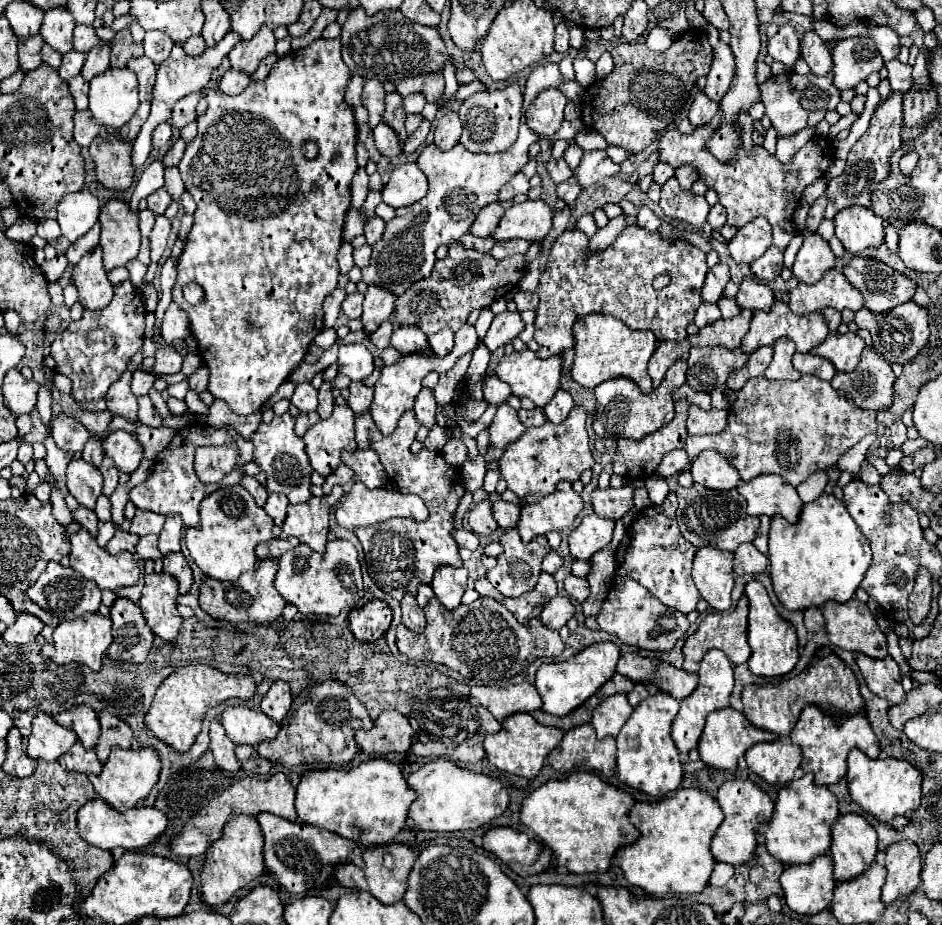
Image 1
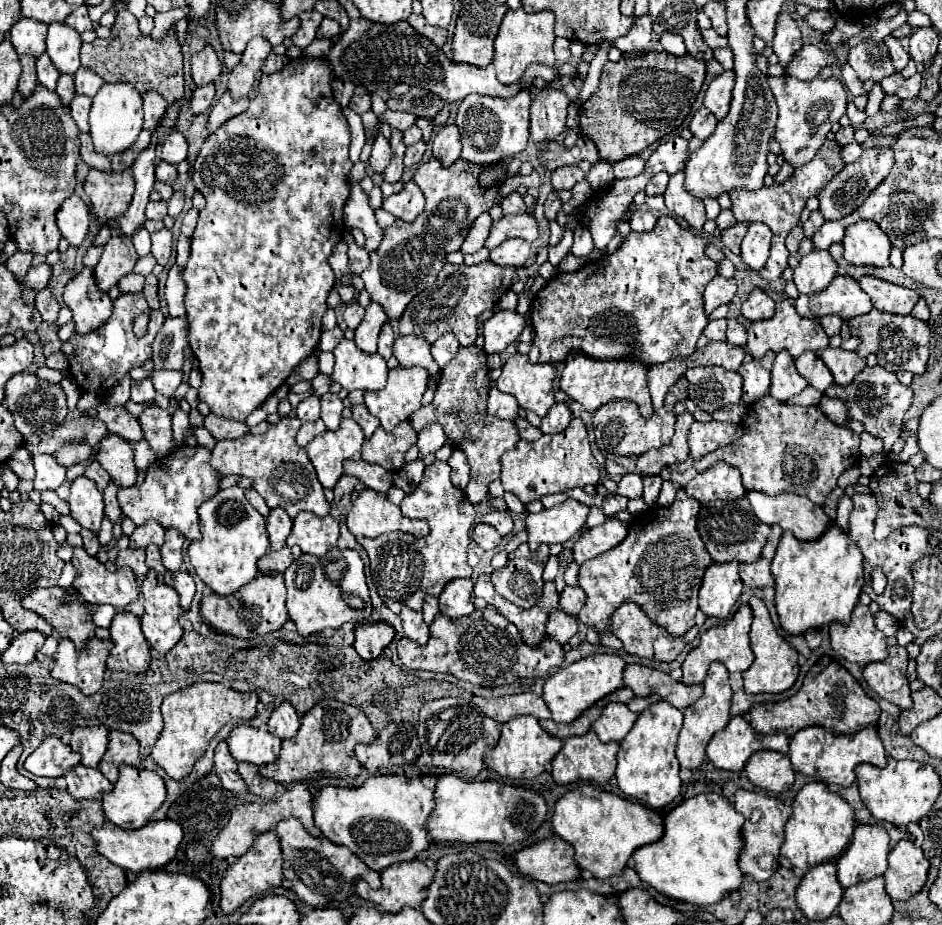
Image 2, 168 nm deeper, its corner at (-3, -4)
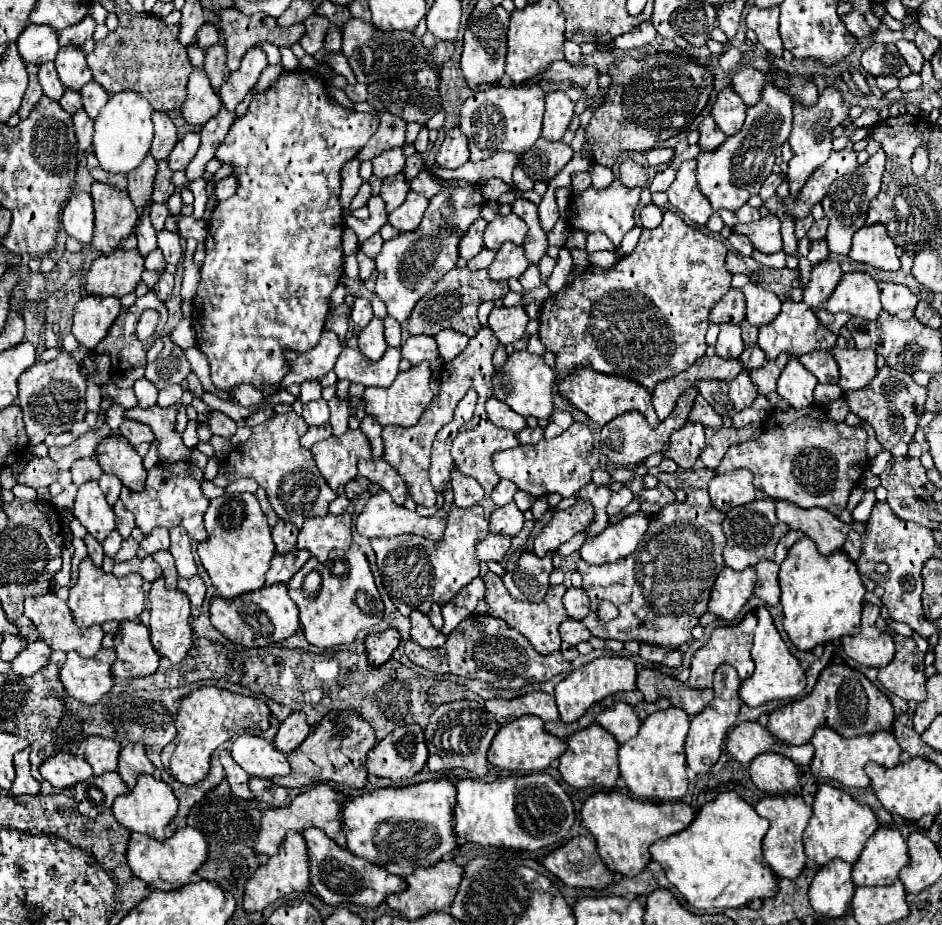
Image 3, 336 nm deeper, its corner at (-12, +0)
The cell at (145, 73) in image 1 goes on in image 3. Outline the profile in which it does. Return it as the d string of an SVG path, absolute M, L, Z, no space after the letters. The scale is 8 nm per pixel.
M154 112L152 122L154 122L156 136L154 136L150 154L156 156L156 160L160 162L160 160L168 158L168 154L172 152L172 148L178 142L178 136L176 136L176 126L172 124L172 120L168 118L166 112Z

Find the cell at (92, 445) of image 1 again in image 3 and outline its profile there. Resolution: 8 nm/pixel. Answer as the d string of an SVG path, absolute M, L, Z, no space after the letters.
M102 474L100 480L98 480L98 484L100 484L100 488L102 488L102 492L104 492L106 500L108 500L108 504L114 506L114 502L118 500L118 494L122 490L122 482L114 474Z

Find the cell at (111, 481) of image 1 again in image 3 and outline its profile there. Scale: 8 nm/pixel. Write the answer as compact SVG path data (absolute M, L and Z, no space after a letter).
M118 500L114 504L114 514L116 514L116 530L120 532L122 538L128 538L132 528L134 528L134 520L132 520L132 512L128 512L124 508L124 504Z

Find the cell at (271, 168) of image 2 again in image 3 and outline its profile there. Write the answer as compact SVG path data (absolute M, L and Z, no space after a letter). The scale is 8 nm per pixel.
M300 70L300 72L284 72L276 84L272 84L266 92L256 94L248 112L240 118L234 120L226 140L222 142L222 146L216 152L216 158L222 162L232 162L234 164L234 174L238 176L238 190L232 198L218 202L216 210L212 212L210 224L208 224L208 238L206 238L206 258L202 262L200 268L200 282L198 282L198 292L192 300L194 304L194 312L192 312L192 324L196 330L196 340L198 340L198 348L204 352L204 356L208 358L210 364L210 372L212 372L212 382L218 390L232 390L238 384L252 384L256 388L264 386L264 384L280 384L282 378L288 374L290 364L284 356L284 350L294 350L294 352L306 352L310 348L314 348L320 340L320 334L324 330L324 320L326 320L326 312L330 308L328 300L330 300L330 292L336 288L344 266L342 266L342 210L340 210L340 170L342 166L352 160L362 146L370 140L370 136L378 130L380 126L380 118L378 114L360 114L360 112L352 112L342 108L340 104L336 104L328 92L326 92L326 84L322 78L318 78L316 74L308 72L308 70Z

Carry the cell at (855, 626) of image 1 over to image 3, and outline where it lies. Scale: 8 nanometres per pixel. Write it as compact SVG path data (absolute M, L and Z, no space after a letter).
M864 604L862 610L862 630L856 636L844 636L844 652L866 668L882 668L894 656L894 640L876 628L876 618L880 608L874 604Z

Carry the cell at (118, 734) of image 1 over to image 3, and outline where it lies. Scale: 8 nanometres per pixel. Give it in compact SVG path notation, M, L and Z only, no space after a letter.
M126 744L120 752L120 766L118 774L126 782L126 786L132 790L136 784L136 778L140 774L154 774L154 764L148 760L144 748L140 744Z

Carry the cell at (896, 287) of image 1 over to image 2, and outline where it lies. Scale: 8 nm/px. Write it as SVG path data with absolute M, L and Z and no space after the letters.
M863 276L859 286L871 296L871 302L881 312L891 314L911 314L913 306L917 304L919 296L911 288L903 288L891 282L885 282L875 276Z

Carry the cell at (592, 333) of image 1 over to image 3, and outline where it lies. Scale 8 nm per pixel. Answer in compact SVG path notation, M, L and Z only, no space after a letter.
M580 368L580 370L574 370L572 374L568 374L566 380L562 380L558 384L558 392L574 408L582 410L592 422L596 422L600 426L608 424L616 416L630 412L630 410L642 412L646 416L650 428L658 428L658 424L660 424L660 420L658 420L658 416L650 404L650 392L646 392L640 384L626 380L626 378L620 378L620 376L606 376L606 374L594 372L592 368Z

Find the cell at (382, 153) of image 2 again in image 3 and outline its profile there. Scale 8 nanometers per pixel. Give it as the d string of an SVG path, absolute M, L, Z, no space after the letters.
M392 148L372 160L374 176L380 180L386 180L388 176L396 176L404 170L404 162L406 162L406 156L404 156L402 148Z

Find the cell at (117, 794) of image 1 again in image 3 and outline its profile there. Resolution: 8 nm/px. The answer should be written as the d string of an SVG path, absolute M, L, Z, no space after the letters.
M142 774L138 778L136 788L128 796L118 796L112 806L112 814L120 826L128 828L130 832L140 832L140 834L146 834L156 840L166 838L164 828L170 824L170 820L176 816L176 812L178 812L178 798L174 796L172 788L166 782L156 780L154 776L148 776L148 774Z

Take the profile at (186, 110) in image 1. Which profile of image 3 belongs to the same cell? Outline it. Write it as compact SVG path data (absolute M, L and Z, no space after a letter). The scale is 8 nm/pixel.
M216 44L206 50L204 72L206 72L214 90L218 90L224 84L224 80L228 80L230 70L226 66L226 48L222 44Z

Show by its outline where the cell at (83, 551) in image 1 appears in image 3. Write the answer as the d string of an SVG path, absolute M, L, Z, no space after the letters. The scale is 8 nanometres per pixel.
M90 558L82 560L78 568L78 582L70 588L68 608L78 628L90 628L92 624L104 624L108 620L124 622L136 620L144 610L144 580L138 574L128 574L124 578L116 578L114 574L106 574L102 568L96 568Z

